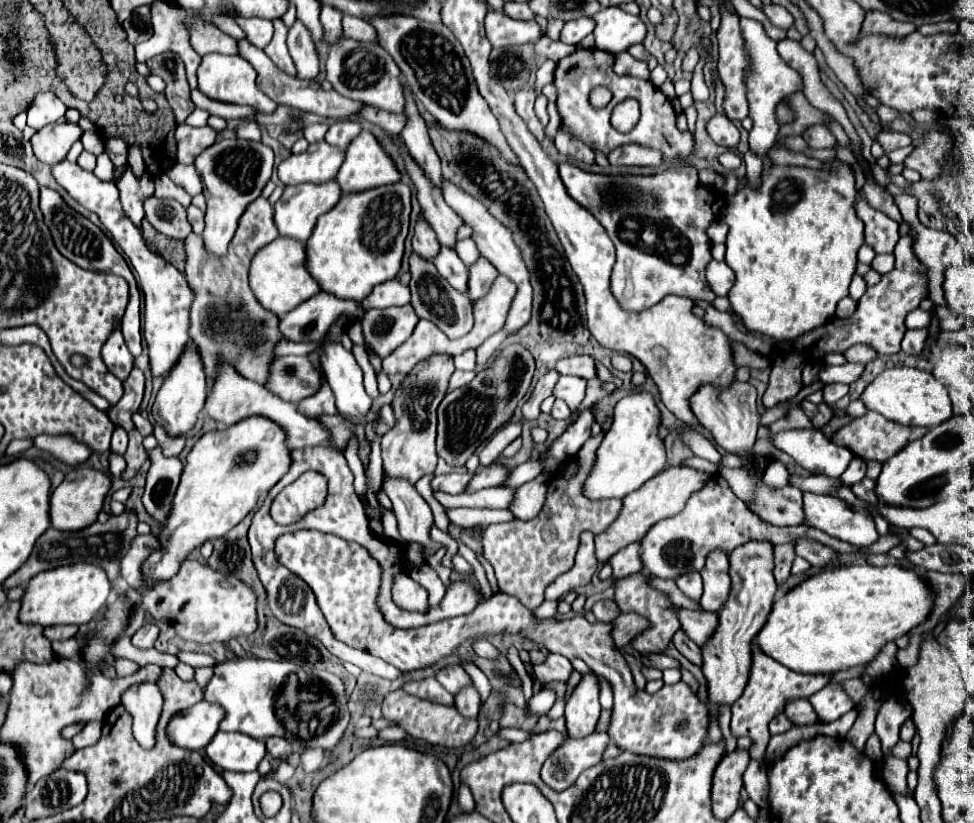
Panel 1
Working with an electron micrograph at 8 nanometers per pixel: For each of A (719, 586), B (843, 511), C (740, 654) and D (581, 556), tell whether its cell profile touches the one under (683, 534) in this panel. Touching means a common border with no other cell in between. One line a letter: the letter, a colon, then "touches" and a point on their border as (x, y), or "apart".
A: touches (709, 552)
B: touches (832, 536)
C: touches (752, 540)
D: apart

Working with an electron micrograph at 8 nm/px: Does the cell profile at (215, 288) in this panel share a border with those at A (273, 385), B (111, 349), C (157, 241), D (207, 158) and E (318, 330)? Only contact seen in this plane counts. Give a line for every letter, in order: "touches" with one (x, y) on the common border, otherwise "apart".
A: touches (267, 370)
B: apart
C: touches (185, 254)
D: touches (233, 235)
E: touches (279, 329)

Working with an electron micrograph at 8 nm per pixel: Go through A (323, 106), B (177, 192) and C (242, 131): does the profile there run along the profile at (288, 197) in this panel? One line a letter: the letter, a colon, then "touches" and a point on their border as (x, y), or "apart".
A: apart
B: apart
C: apart

